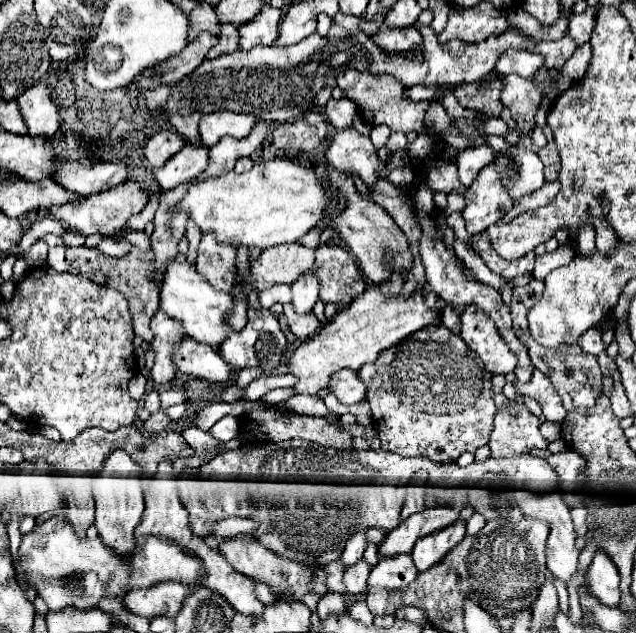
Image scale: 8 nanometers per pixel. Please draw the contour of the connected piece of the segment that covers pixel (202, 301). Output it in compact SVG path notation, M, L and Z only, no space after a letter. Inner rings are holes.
M172 261L166 267L164 283L160 289L160 309L170 319L176 319L182 323L184 337L196 339L200 343L220 345L232 333L230 327L224 323L224 313L232 309L232 297L228 293L216 291L214 287L210 287L210 283L204 283L198 271L194 267L188 267L188 261L184 263Z

